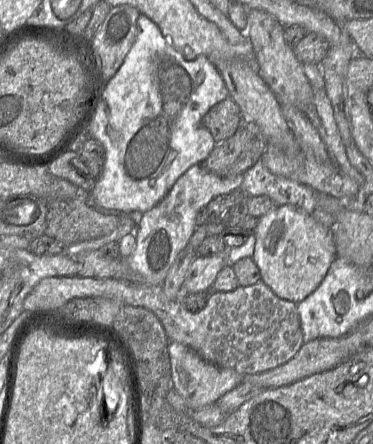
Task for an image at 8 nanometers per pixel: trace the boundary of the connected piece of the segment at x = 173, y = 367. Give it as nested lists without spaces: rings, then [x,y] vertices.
[[[176,341],[168,343],[168,358],[173,388],[184,398],[190,410],[216,403],[224,394],[242,382],[243,375],[235,370],[207,362],[189,347]]]

